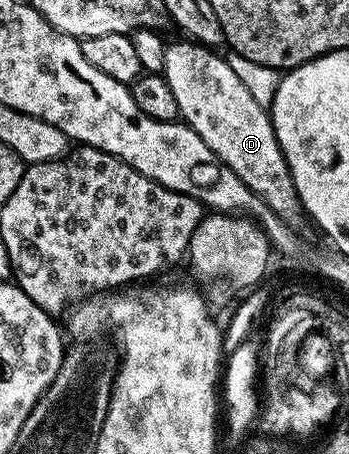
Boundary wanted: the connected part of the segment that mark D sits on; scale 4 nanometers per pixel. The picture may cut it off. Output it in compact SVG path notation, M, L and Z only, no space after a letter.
M188 38L179 39L174 41L173 44L171 41L165 47L164 70L162 73L165 82L174 93L174 99L178 101L179 119L195 130L198 138L202 138L202 142L206 142L206 146L210 146L210 150L214 150L214 154L218 154L220 161L226 166L230 166L230 170L234 170L234 174L238 174L238 178L242 178L242 182L246 182L249 190L271 212L283 216L289 222L296 222L296 219L302 216L298 190L294 186L290 166L286 162L278 138L274 134L269 109L265 105L263 108L256 101L255 94L244 85L243 78L216 53L219 51L203 44L197 44Z

